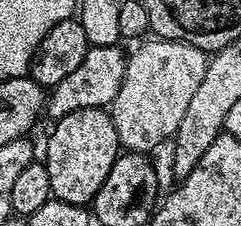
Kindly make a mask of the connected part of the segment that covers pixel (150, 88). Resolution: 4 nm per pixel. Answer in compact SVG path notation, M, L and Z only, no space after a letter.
M167 38L150 40L134 55L127 59L125 76L121 80L121 88L117 88L117 96L111 101L109 113L113 120L113 128L117 128L117 140L124 151L150 155L163 141L174 139L185 111L189 109L197 88L201 88L201 80L205 80L205 68L209 61L208 51L184 42L170 42Z

